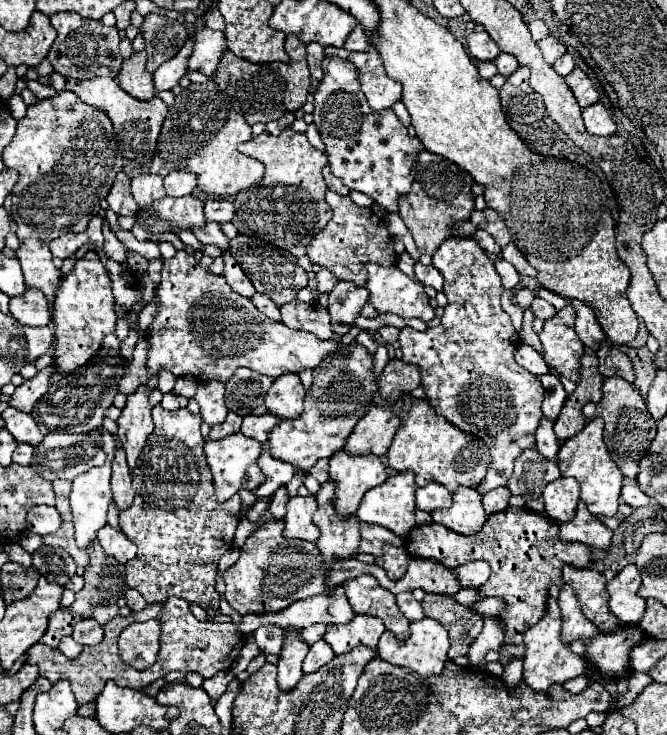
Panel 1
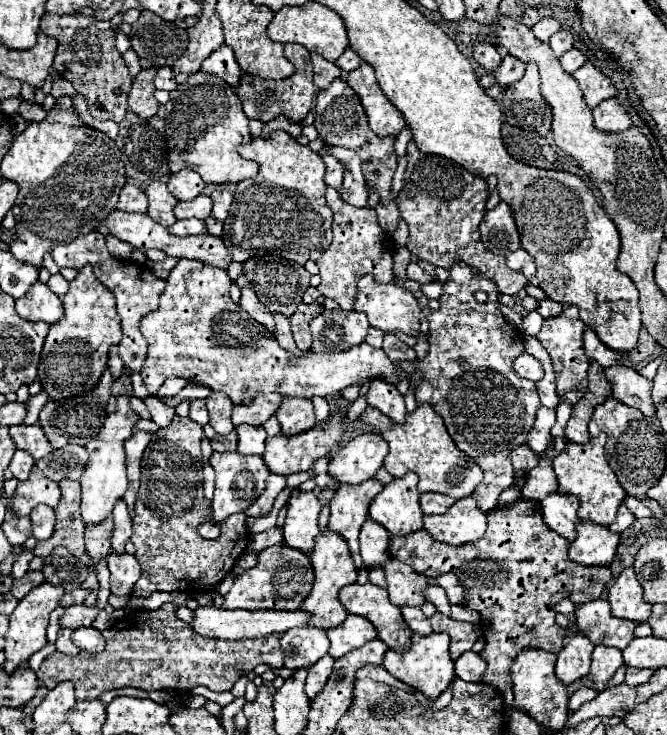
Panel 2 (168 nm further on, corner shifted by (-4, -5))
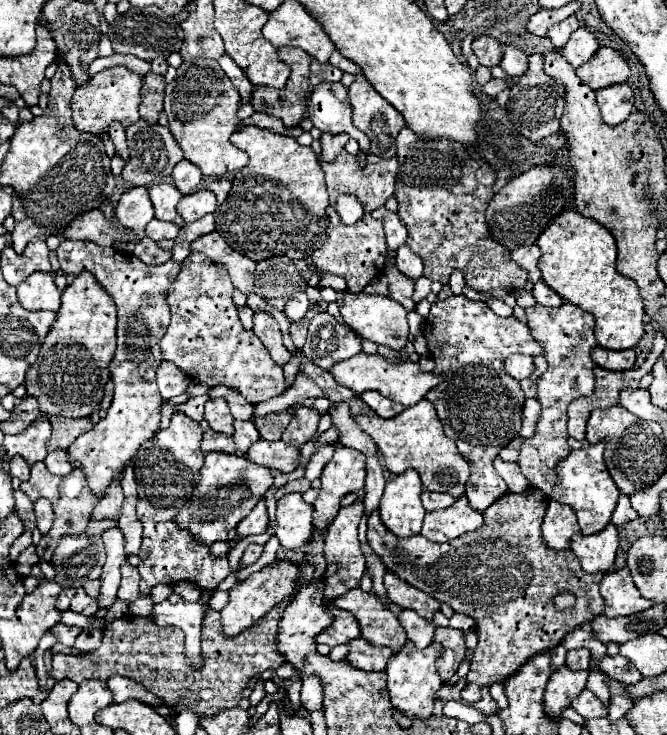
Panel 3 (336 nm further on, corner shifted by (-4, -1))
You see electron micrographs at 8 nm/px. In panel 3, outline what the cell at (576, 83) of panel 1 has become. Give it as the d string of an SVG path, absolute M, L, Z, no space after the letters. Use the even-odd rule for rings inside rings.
M600 48L592 60L576 68L576 74L584 84L588 84L594 92L608 88L612 84L622 84L630 76L630 68L626 60L612 48Z

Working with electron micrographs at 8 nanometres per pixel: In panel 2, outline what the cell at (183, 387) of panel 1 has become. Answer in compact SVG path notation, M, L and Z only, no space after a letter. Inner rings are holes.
M168 378L168 380L160 386L158 394L160 394L160 396L174 396L174 394L178 394L184 386L186 386L186 380L184 380L184 378Z

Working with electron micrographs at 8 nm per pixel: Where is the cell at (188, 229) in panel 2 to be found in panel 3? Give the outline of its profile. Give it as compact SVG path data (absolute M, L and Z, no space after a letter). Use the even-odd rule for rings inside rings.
M158 218L150 220L148 226L146 226L146 236L148 236L150 240L154 240L154 242L164 240L164 238L166 238L166 240L172 240L172 238L178 236L178 232L180 232L180 226L178 226L178 224L162 222L162 220L158 220Z

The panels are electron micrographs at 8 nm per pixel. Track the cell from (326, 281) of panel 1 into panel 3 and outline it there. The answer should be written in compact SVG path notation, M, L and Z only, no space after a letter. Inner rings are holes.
M300 292L296 298L292 298L292 300L288 302L288 306L284 308L284 314L294 322L294 320L304 318L306 312L308 312L308 308L310 308L308 294L306 294L306 292Z

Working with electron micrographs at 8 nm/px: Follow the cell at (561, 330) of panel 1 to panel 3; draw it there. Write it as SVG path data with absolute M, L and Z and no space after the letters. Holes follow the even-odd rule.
M564 302L558 308L544 308L536 304L532 308L526 308L526 316L532 336L544 348L548 370L538 382L538 400L542 404L542 414L536 426L536 436L524 440L518 464L528 482L550 496L554 484L558 482L556 464L570 452L570 446L566 442L566 408L574 398L590 396L594 390L594 362L590 358L590 350L598 342L594 338L594 316L576 304Z

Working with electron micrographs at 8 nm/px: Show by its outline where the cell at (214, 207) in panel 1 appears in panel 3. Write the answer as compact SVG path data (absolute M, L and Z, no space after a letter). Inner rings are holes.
M218 178L218 180L212 180L212 182L208 184L208 190L212 190L212 192L216 194L218 204L222 204L222 202L224 202L224 198L228 196L228 192L230 192L231 187L231 181L226 180L226 178Z

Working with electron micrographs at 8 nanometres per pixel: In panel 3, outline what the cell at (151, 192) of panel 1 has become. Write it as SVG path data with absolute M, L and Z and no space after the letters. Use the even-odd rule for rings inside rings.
M160 182L160 184L150 186L148 192L150 192L150 200L154 204L156 218L160 218L164 222L174 222L174 224L184 226L184 220L176 212L176 204L182 198L182 194L180 194L180 190L176 186L172 186L168 182Z

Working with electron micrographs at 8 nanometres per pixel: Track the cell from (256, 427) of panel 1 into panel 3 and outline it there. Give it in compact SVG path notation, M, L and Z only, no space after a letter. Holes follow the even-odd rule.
M236 420L234 422L234 442L236 442L236 448L238 452L246 454L250 450L250 446L260 438L256 426L252 420L248 422L242 422L242 420Z

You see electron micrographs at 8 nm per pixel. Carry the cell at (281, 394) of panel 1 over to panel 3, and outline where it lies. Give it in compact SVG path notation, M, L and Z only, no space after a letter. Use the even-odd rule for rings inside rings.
M296 406L292 408L292 420L282 434L282 440L292 446L302 446L316 434L318 422L320 422L320 414L314 408Z

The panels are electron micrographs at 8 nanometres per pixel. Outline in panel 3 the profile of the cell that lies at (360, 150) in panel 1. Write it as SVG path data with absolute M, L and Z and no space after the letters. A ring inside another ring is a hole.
M342 82L318 84L308 102L308 118L320 132L348 134L358 140L360 150L370 154L370 140L352 124L352 104Z

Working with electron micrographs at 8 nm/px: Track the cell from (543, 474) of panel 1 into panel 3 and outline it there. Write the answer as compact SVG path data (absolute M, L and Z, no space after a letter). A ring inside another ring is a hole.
M522 438L522 440L512 440L506 448L502 448L502 450L500 450L500 458L502 458L502 460L506 460L506 462L518 462L522 442L524 442L524 438Z

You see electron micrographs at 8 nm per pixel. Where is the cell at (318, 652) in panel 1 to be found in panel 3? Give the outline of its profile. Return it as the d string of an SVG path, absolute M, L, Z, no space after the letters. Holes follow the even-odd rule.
M306 676L302 682L302 704L308 710L322 710L322 698L324 698L324 684L320 676Z

